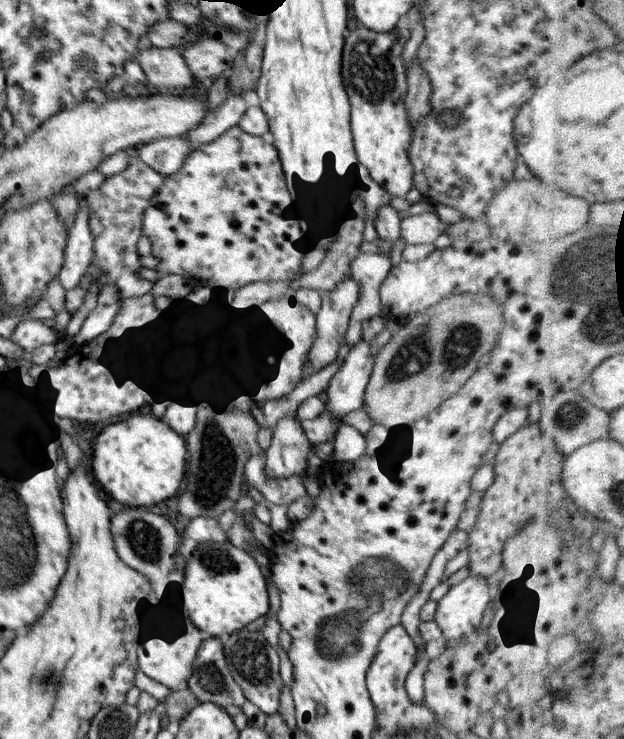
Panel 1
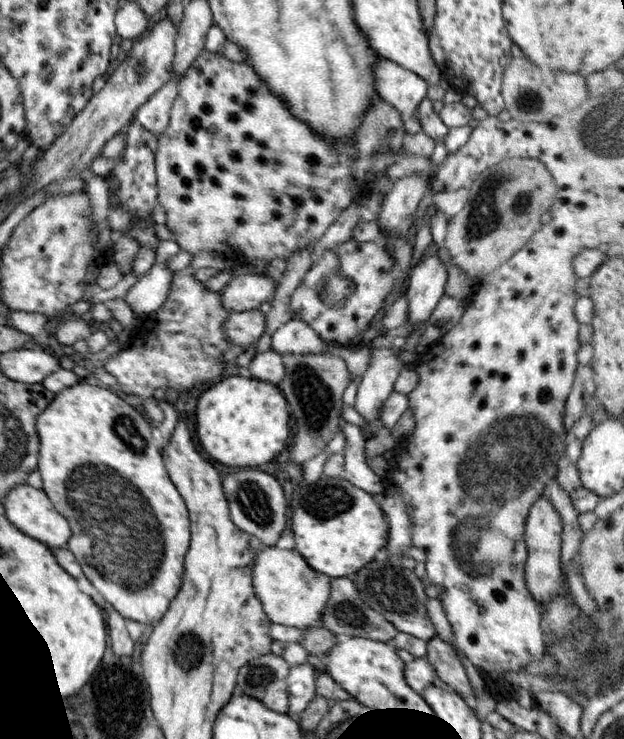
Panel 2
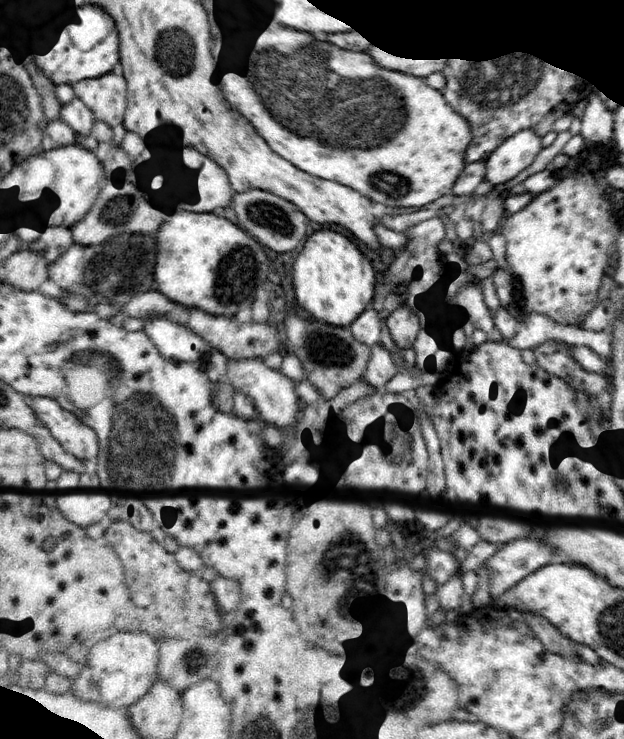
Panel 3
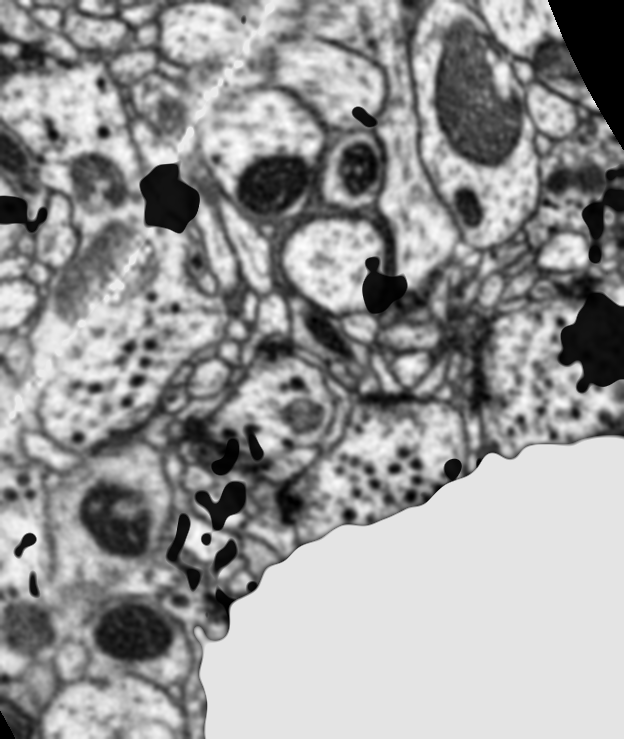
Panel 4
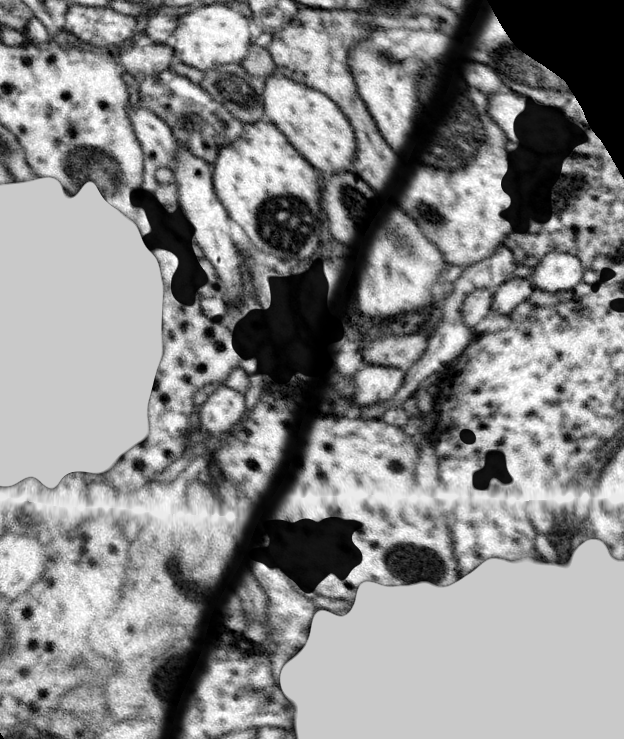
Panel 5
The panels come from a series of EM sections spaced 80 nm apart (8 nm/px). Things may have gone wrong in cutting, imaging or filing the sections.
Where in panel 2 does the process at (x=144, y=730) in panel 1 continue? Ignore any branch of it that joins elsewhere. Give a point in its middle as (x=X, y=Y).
(x=301, y=684)

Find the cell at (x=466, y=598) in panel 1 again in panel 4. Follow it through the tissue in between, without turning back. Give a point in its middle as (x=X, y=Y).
(x=8, y=304)

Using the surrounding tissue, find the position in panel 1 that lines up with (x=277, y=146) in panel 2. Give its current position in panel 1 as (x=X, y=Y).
(x=271, y=208)

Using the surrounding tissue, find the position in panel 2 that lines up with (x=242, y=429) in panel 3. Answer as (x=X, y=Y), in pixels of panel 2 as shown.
(x=410, y=400)

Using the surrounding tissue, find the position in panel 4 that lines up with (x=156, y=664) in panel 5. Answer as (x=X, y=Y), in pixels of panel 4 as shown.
(x=102, y=618)

